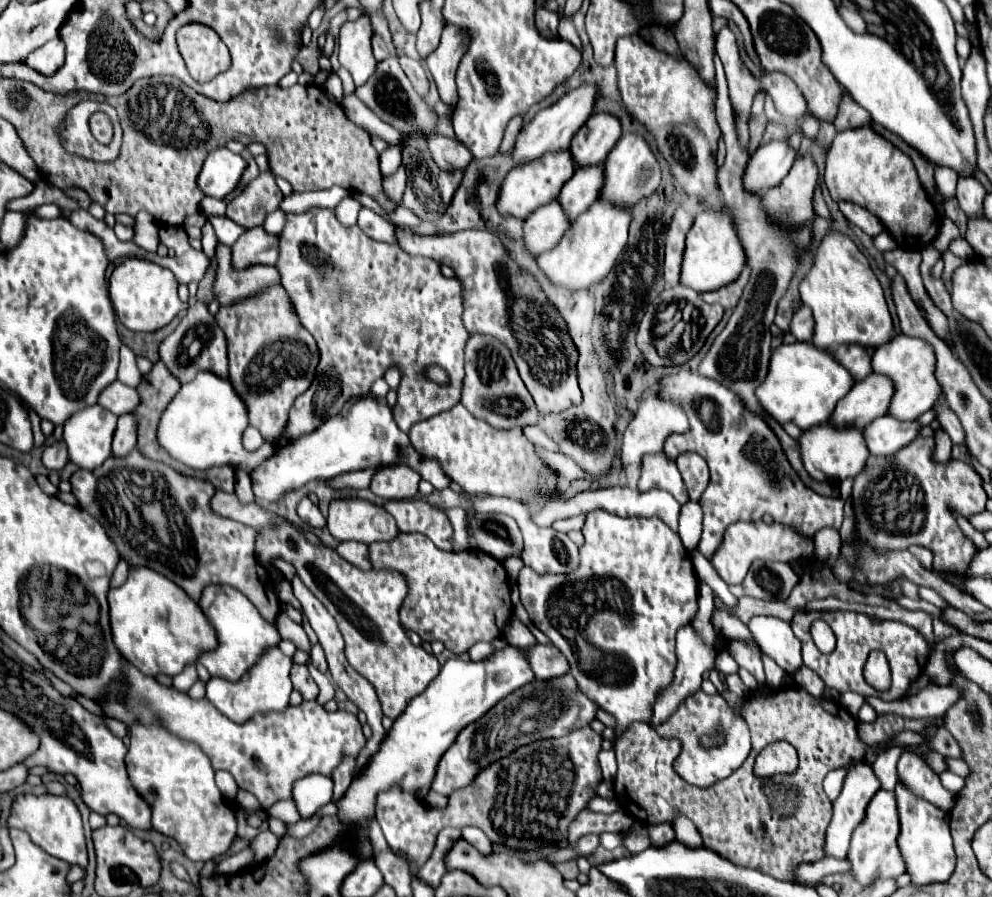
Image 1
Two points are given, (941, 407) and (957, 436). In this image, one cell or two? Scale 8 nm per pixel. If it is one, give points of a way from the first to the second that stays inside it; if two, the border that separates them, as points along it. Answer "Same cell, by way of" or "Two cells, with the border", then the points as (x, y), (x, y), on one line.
Same cell, by way of (947, 422)

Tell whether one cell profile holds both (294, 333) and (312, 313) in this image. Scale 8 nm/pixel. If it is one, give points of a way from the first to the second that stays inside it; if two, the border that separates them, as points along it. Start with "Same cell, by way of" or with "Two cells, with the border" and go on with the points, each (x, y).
Two cells, with the border (280, 284), (289, 294), (301, 324), (308, 330), (310, 335), (313, 335), (319, 347), (319, 365), (311, 385)

